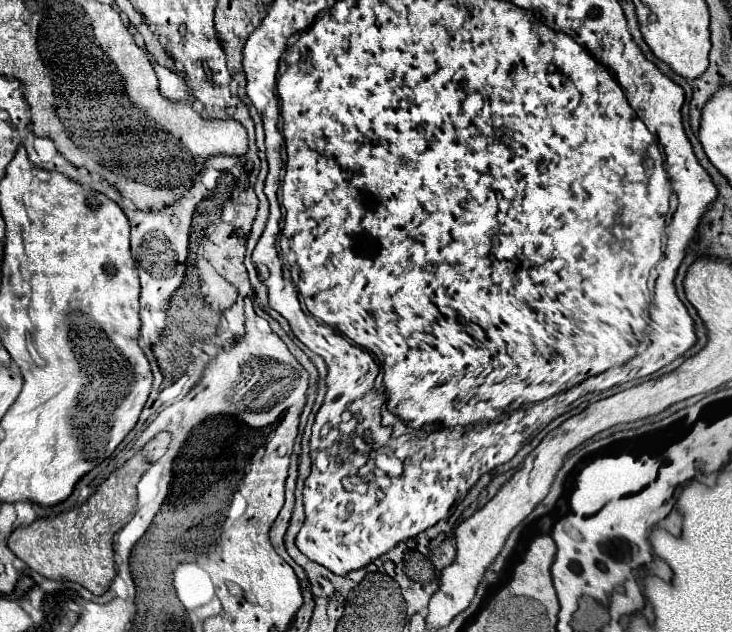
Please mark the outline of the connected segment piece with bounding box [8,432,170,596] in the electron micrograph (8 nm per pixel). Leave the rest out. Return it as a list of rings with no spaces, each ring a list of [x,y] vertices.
[[[160,432],[152,438],[138,454],[134,454],[126,464],[122,464],[116,472],[112,472],[98,490],[88,498],[84,506],[76,506],[68,512],[62,512],[54,518],[40,518],[30,526],[20,526],[12,532],[8,546],[10,550],[26,562],[26,566],[50,580],[70,580],[82,584],[92,594],[104,594],[114,576],[116,576],[116,560],[112,538],[114,534],[130,522],[134,516],[138,498],[136,498],[136,484],[140,482],[142,474],[166,454],[170,444],[170,434]]]

